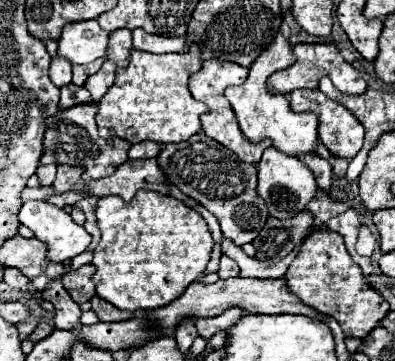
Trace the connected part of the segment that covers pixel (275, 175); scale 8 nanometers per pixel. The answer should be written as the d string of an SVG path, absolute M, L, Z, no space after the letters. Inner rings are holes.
M268 147L264 151L264 155L258 163L256 193L266 201L270 217L276 217L276 219L294 217L296 213L306 209L308 201L316 195L316 191L318 191L318 187L316 187L316 179L312 175L312 171L306 165L302 165L302 161L298 157L288 157L274 147Z

